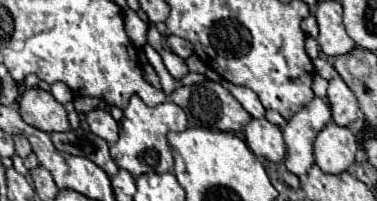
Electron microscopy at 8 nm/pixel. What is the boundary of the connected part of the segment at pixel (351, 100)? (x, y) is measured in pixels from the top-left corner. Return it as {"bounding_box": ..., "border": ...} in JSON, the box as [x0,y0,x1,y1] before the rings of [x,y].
{"bounding_box":[327,77,359,127],"border":[[[335,77],[335,79],[329,81],[327,103],[331,107],[331,115],[333,115],[333,121],[337,125],[349,127],[351,123],[357,121],[357,117],[359,117],[357,99],[355,99],[353,91],[345,85],[345,81],[341,77]]]}

